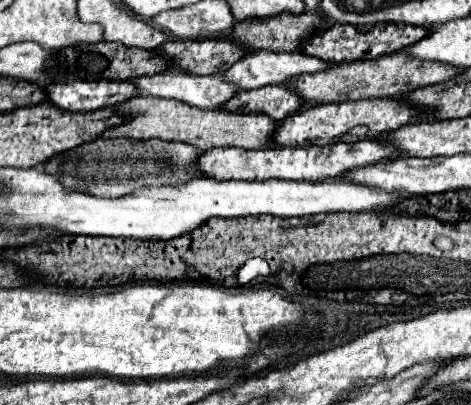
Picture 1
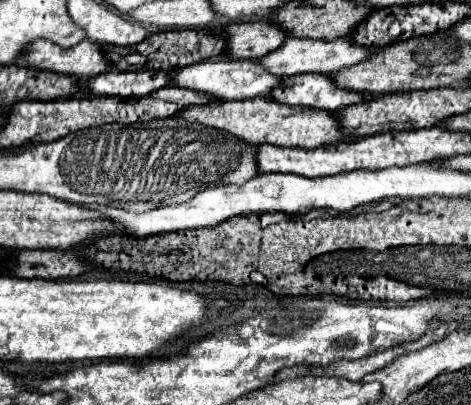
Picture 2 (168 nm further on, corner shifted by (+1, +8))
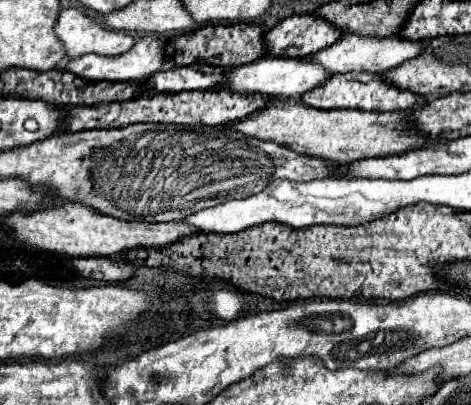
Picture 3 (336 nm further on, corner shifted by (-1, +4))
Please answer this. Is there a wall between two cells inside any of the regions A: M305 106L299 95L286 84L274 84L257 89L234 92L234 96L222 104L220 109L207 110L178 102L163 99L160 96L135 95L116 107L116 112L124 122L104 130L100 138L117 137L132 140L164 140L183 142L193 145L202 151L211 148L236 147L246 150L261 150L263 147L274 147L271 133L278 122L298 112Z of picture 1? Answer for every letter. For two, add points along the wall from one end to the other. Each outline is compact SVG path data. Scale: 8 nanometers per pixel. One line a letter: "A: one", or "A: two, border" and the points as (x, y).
A: two, border (221, 109), (236, 113), (264, 113), (277, 123)

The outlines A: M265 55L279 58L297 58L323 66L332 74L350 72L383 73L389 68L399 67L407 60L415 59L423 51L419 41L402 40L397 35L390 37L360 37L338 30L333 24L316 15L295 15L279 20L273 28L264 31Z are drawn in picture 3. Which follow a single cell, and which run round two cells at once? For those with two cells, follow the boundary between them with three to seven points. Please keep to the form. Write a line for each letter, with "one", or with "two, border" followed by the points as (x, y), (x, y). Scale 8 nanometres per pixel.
A: two, border (343, 34), (326, 47), (298, 58)

